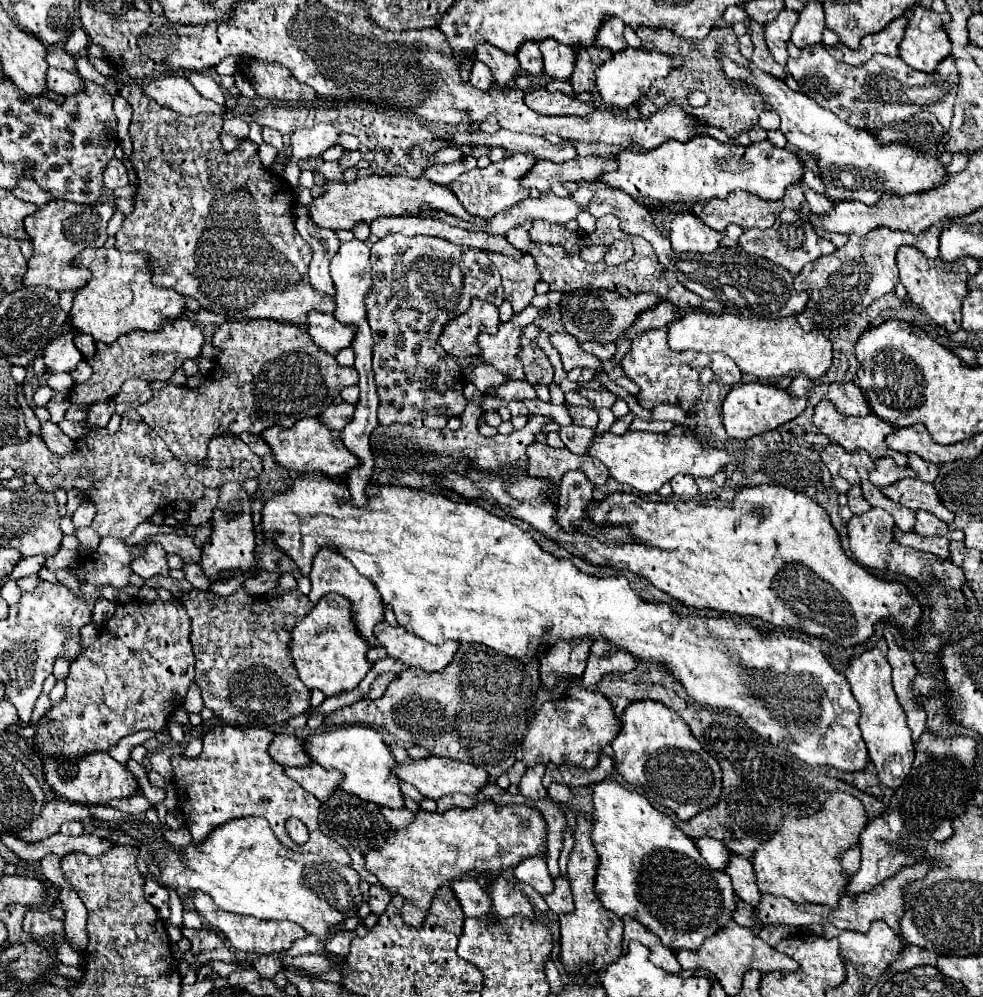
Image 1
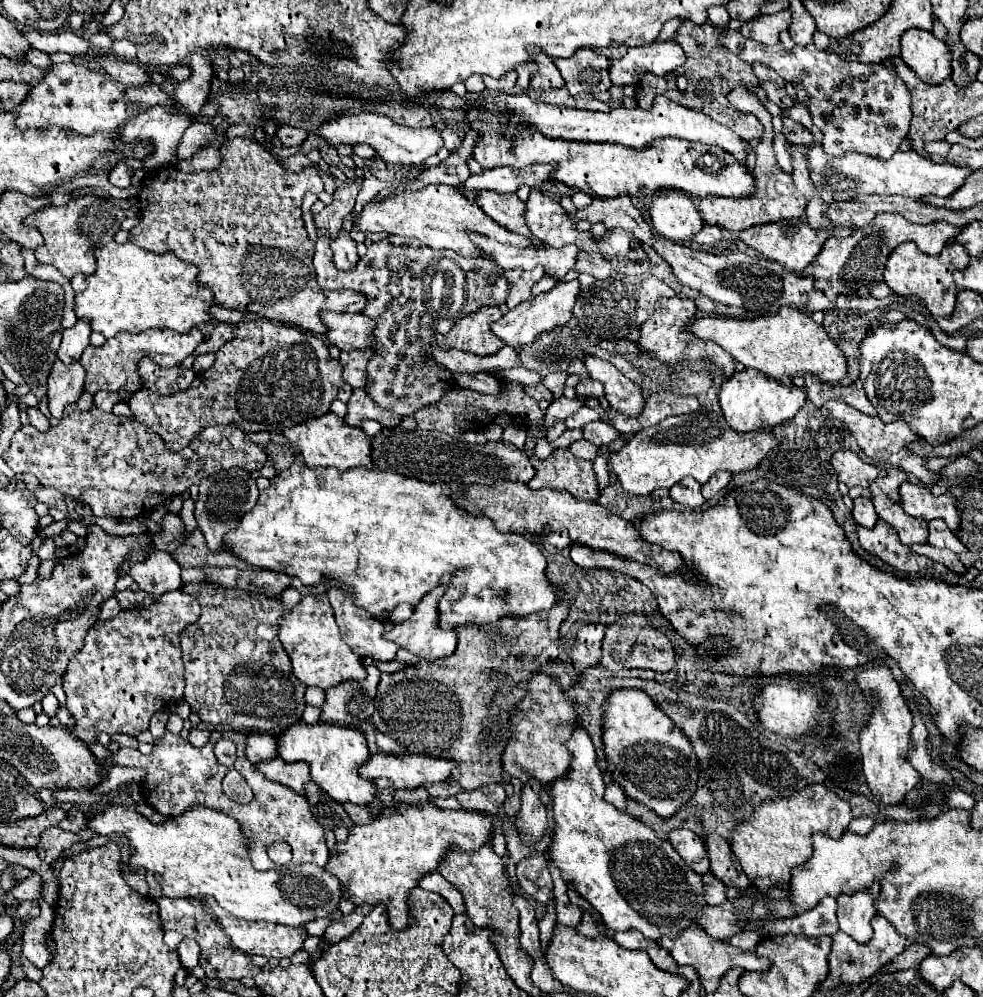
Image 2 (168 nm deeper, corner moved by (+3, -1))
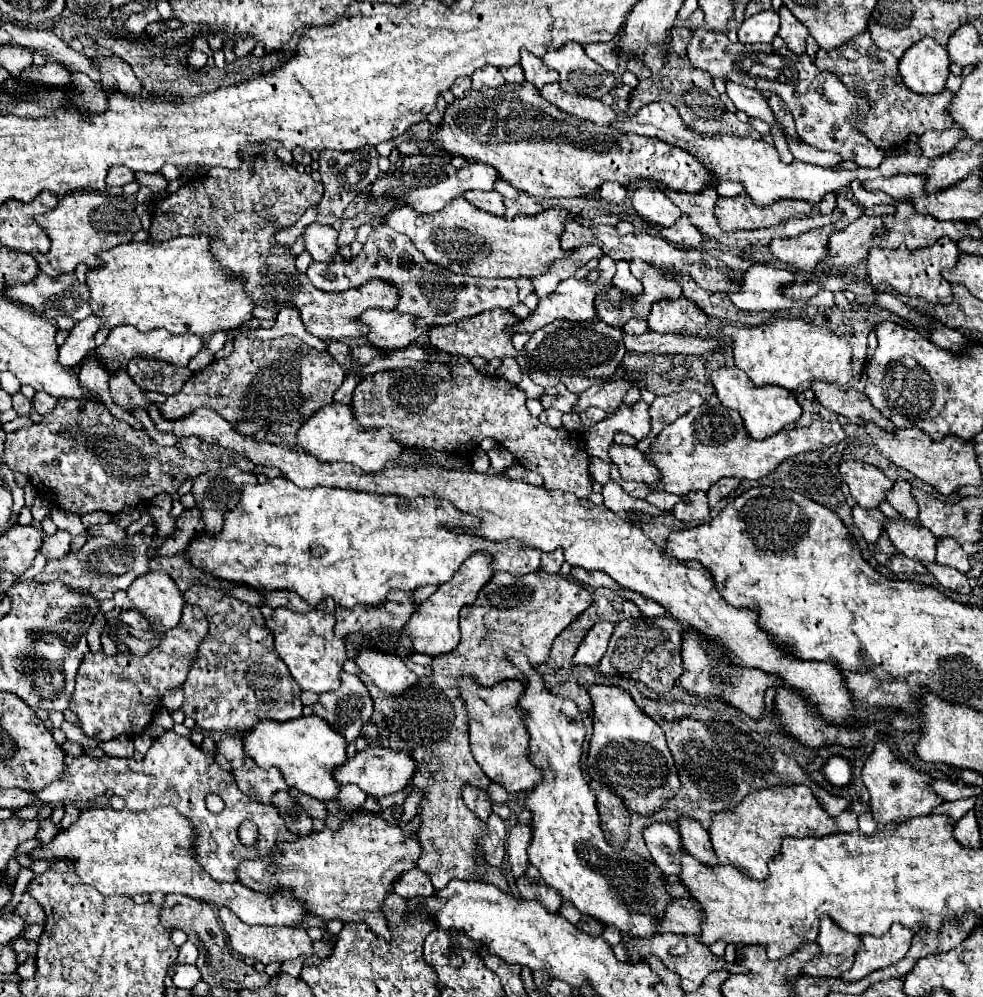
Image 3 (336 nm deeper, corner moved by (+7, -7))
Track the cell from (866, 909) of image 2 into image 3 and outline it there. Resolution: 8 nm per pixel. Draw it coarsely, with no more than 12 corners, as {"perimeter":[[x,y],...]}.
{"perimeter":[[821,916],[821,952],[803,972],[841,976],[851,968],[861,936]]}

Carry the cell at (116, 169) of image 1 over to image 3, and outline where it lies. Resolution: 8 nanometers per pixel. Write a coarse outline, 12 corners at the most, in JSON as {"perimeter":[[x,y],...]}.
{"perimeter":[[113,166],[107,186],[125,186],[135,180],[133,170]]}

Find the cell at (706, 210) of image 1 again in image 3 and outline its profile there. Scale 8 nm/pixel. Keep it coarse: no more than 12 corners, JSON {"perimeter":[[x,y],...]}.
{"perimeter":[[747,194],[719,198],[723,232],[771,228],[809,216],[805,200],[755,206]]}

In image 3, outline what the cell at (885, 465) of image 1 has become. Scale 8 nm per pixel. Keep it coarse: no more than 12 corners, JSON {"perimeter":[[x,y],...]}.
{"perimeter":[[899,480],[887,492],[887,502],[905,518],[917,518],[911,484]]}

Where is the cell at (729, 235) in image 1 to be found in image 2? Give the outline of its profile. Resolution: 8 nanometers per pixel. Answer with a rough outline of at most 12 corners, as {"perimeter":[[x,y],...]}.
{"perimeter":[[703,224],[691,240],[711,246],[721,238],[721,228]]}

